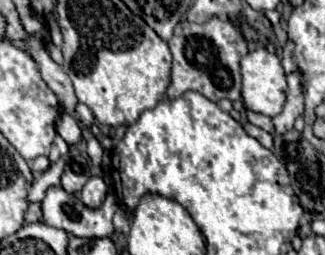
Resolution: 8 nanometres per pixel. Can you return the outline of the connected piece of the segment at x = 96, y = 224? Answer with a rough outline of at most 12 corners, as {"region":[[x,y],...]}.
{"region":[[62,186],[42,198],[44,224],[84,238],[114,234],[118,200],[90,210]]}

